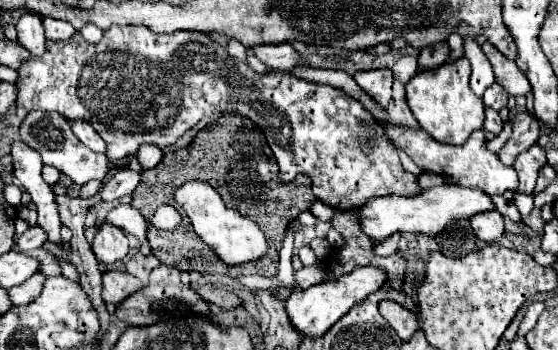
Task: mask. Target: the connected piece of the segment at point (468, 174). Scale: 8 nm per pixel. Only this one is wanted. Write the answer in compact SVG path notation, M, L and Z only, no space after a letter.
M378 122L382 128L382 134L390 140L390 144L396 150L404 150L416 166L420 166L426 172L432 174L442 174L442 176L452 176L460 180L460 186L468 188L478 188L486 194L504 194L506 190L514 192L513 203L518 208L522 216L528 216L534 208L534 199L532 196L520 194L518 192L518 176L512 166L504 166L498 156L484 146L484 132L476 130L470 134L470 138L462 146L450 146L450 144L440 144L430 134L426 134L422 128L410 130L408 126L398 126L398 124L388 124L388 122Z

